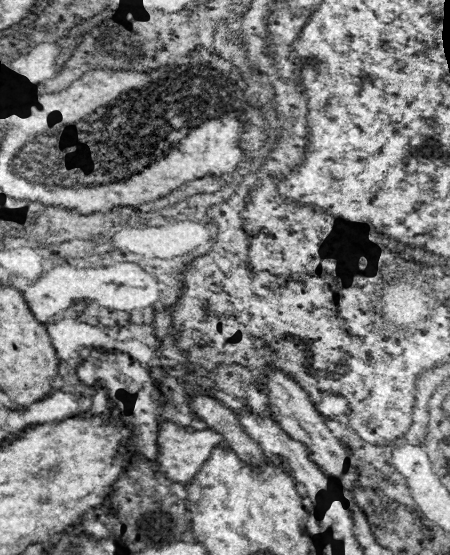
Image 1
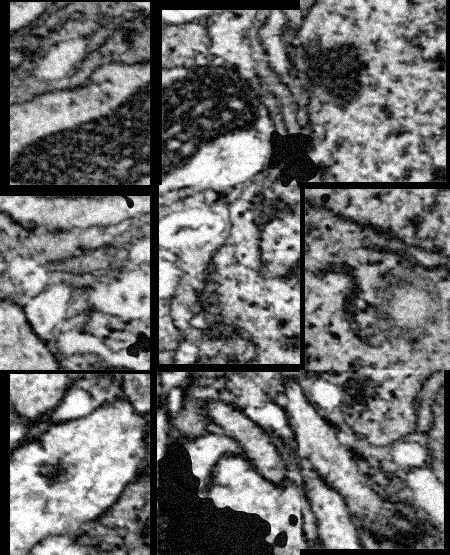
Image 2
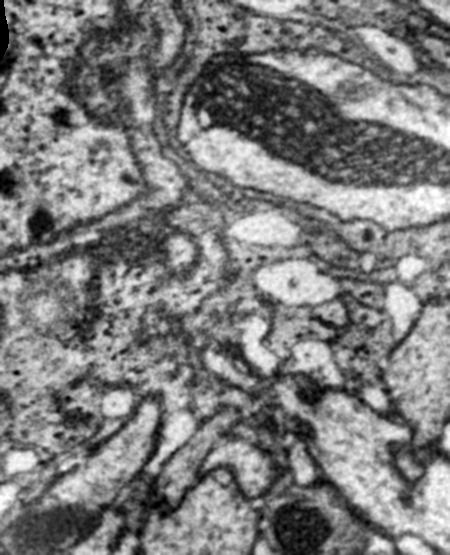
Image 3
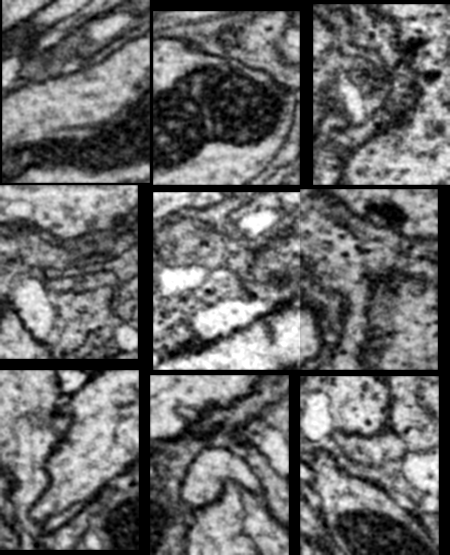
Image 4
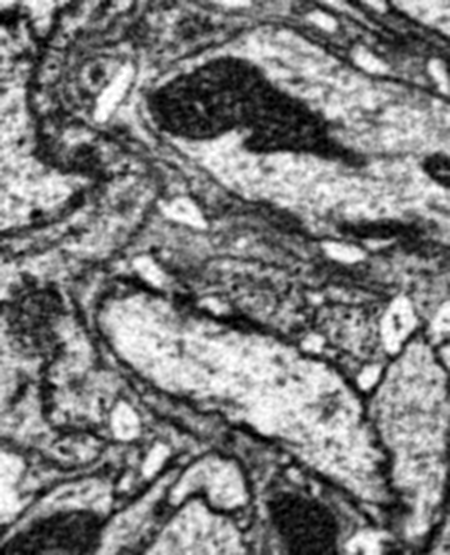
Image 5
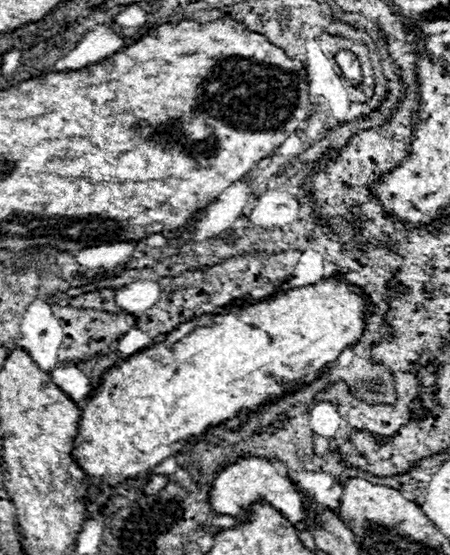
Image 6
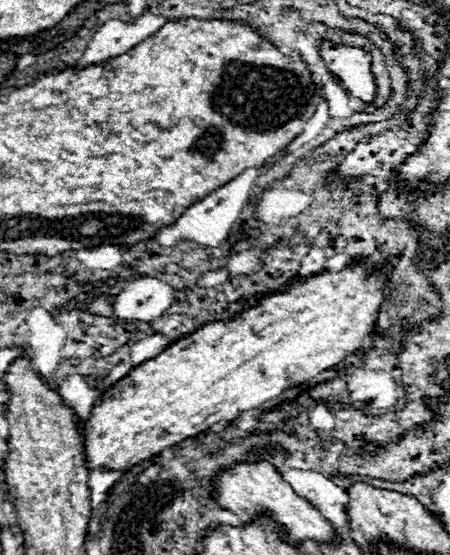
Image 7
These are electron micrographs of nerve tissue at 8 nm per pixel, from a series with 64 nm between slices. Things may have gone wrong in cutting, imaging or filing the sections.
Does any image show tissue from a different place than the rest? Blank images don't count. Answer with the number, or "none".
none

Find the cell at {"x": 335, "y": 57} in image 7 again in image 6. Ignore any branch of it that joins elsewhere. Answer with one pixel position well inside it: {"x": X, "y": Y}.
{"x": 348, "y": 62}

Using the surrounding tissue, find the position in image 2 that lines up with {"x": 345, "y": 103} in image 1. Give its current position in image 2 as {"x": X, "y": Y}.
{"x": 341, "y": 99}

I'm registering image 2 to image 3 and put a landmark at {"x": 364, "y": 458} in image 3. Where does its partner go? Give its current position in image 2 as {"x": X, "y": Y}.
{"x": 96, "y": 458}

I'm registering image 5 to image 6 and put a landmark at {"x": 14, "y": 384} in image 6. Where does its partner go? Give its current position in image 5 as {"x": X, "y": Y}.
{"x": 424, "y": 378}

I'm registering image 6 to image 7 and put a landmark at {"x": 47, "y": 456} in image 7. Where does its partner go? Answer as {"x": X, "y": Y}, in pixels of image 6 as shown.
{"x": 43, "y": 450}

